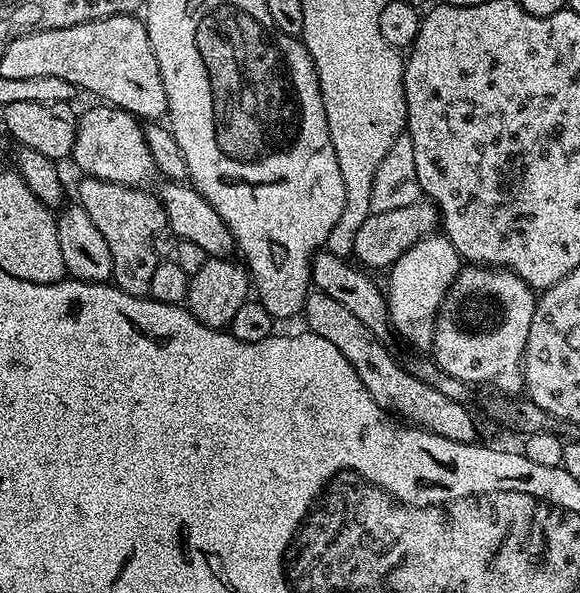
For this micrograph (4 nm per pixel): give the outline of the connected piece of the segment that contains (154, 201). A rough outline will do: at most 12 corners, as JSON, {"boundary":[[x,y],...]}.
{"boundary":[[79,179],[77,203],[112,250],[113,283],[146,296],[167,231],[142,186]]}

